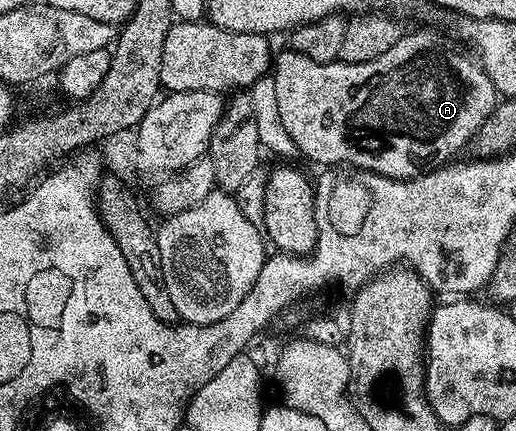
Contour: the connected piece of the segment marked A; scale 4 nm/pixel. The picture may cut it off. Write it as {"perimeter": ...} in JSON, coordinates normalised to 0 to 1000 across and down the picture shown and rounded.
{"perimeter":[[[800,72],[795,77],[779,79],[773,95],[766,95],[766,104],[758,104],[758,114],[750,114],[750,123],[740,123],[736,132],[727,132],[727,142],[703,142],[702,146],[620,146],[618,142],[603,142],[603,132],[587,132],[587,123],[578,118],[562,118],[558,114],[539,116],[533,128],[533,162],[527,167],[529,186],[533,188],[533,227],[541,244],[541,271],[548,278],[548,299],[556,299],[558,316],[564,318],[564,327],[572,327],[578,353],[585,362],[593,360],[607,378],[630,378],[622,383],[667,383],[671,387],[694,387],[698,397],[725,397],[734,401],[742,411],[758,411],[760,415],[806,415],[808,408],[824,404],[826,397],[845,390],[849,383],[860,383],[880,367],[878,360],[884,350],[893,350],[911,339],[917,329],[917,316],[924,311],[926,299],[936,290],[936,281],[944,281],[944,271],[963,251],[967,237],[967,223],[959,197],[952,188],[952,179],[932,155],[930,144],[919,142],[915,135],[907,137],[901,128],[891,128],[886,118],[876,118],[866,102],[855,93],[855,81],[847,72]]]}

